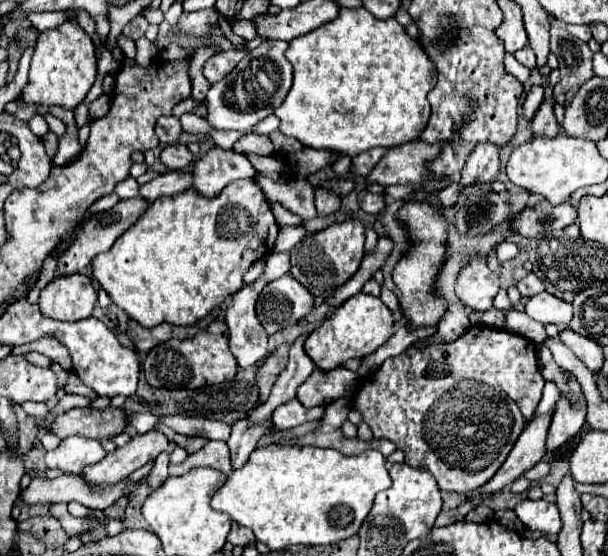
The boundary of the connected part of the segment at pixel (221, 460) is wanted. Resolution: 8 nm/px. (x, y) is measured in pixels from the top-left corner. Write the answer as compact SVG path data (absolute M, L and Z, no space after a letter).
M208 442L204 448L200 448L196 454L190 454L186 458L186 462L174 466L170 464L168 468L168 476L180 476L184 474L186 470L192 470L194 466L212 466L212 468L218 468L220 472L224 474L230 474L232 468L230 468L230 456L228 456L228 446L226 442Z

